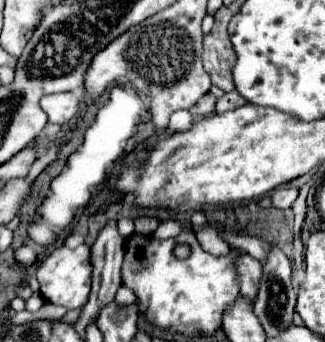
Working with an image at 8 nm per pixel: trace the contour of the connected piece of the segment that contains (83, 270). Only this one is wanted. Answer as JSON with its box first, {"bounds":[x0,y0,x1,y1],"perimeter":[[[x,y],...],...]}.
{"bounds":[38,245,92,309],"perimeter":[[[78,245],[76,249],[58,247],[44,261],[38,263],[40,295],[44,301],[52,305],[62,305],[66,309],[82,309],[90,295],[92,285],[92,261],[90,261],[90,245]]]}

